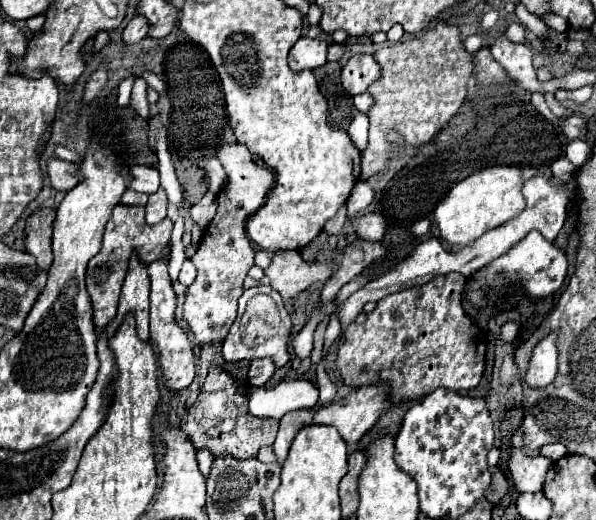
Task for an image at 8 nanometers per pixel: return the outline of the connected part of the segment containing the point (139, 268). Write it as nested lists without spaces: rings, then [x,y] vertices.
[[[134,252],[132,258],[130,258],[128,276],[126,276],[124,286],[122,286],[122,294],[120,294],[120,302],[118,302],[118,314],[116,314],[114,322],[110,322],[108,334],[110,334],[110,330],[116,330],[118,322],[122,322],[124,314],[126,314],[128,310],[132,310],[132,312],[136,314],[136,330],[138,330],[138,336],[140,336],[142,340],[148,340],[148,338],[150,338],[150,336],[148,336],[148,314],[150,314],[148,308],[150,308],[150,276],[148,276],[148,264],[144,264],[144,262],[140,260],[140,256]]]

